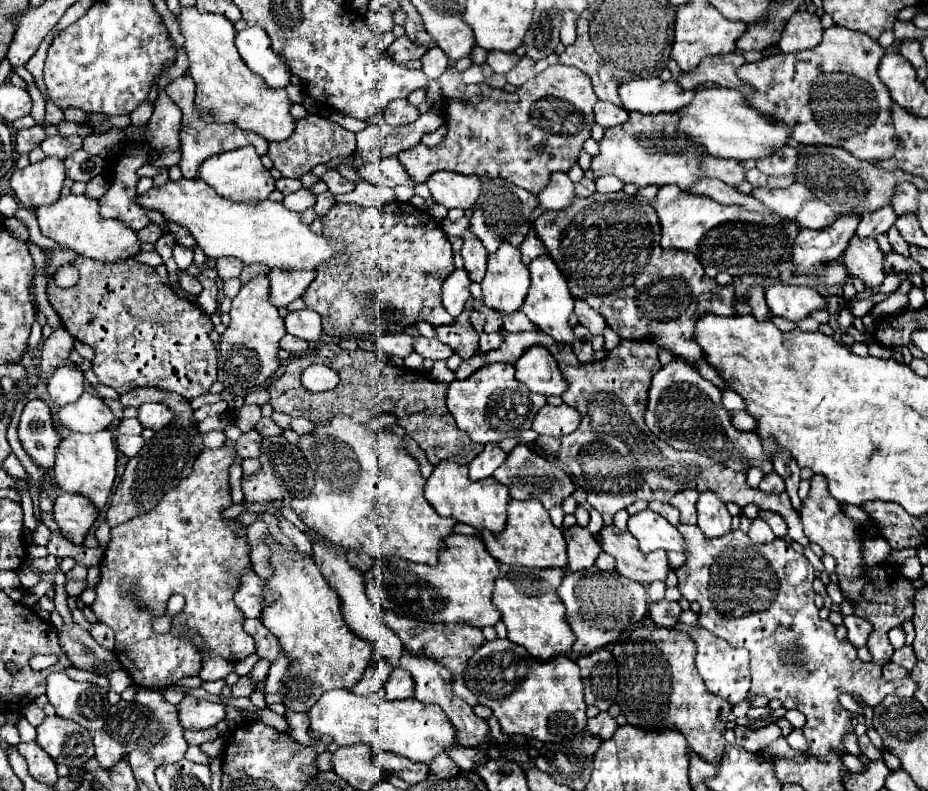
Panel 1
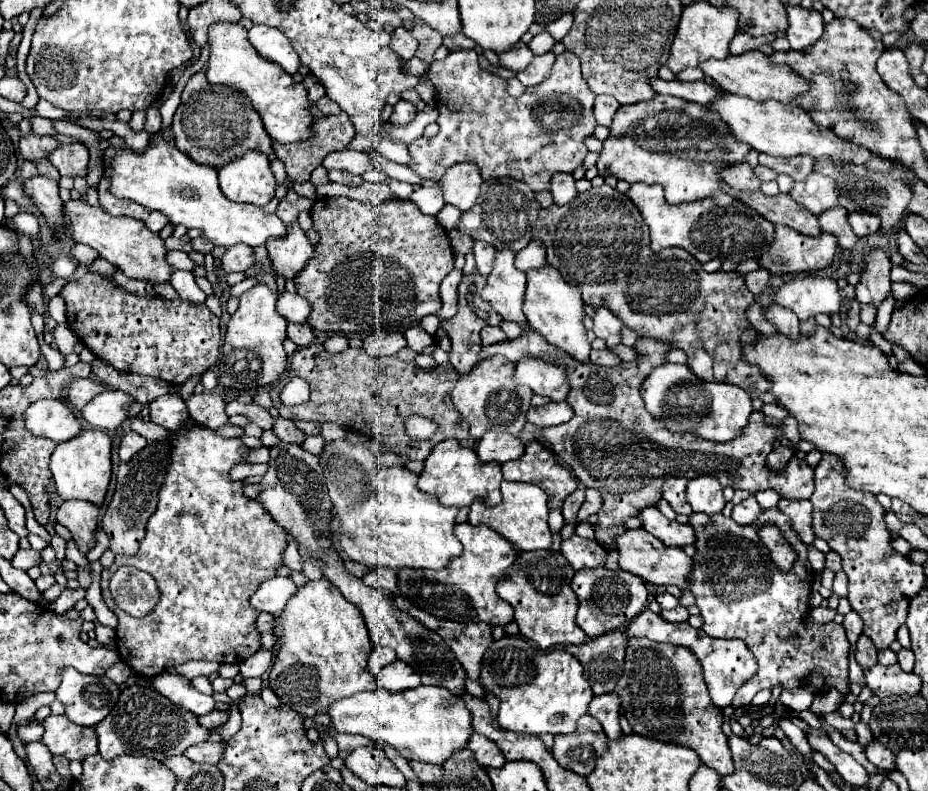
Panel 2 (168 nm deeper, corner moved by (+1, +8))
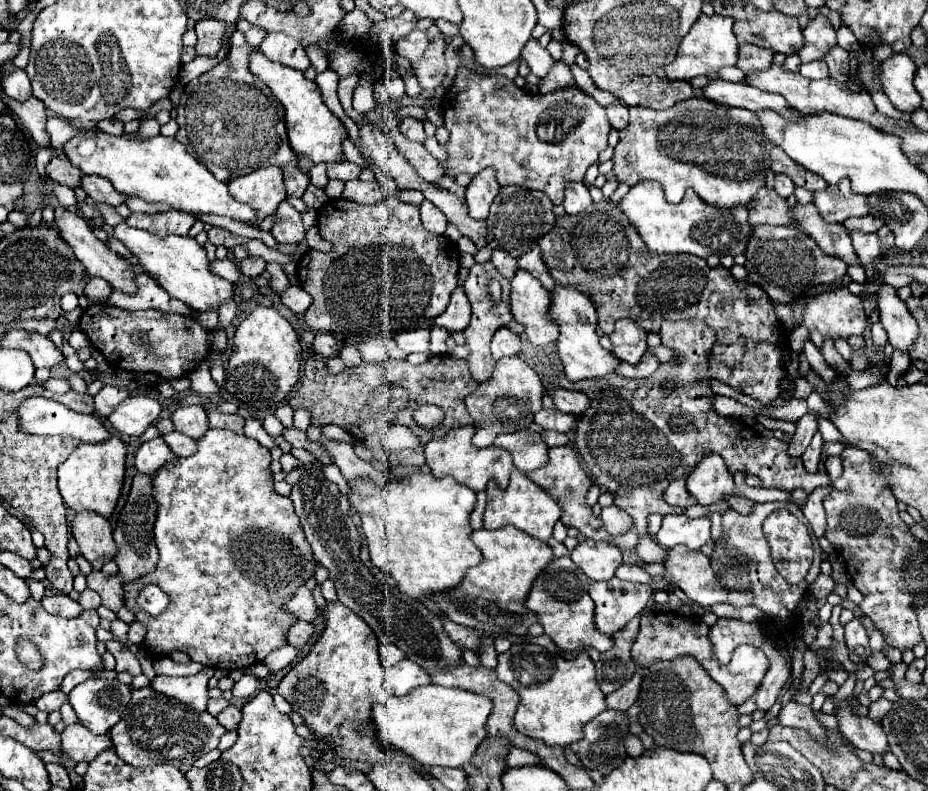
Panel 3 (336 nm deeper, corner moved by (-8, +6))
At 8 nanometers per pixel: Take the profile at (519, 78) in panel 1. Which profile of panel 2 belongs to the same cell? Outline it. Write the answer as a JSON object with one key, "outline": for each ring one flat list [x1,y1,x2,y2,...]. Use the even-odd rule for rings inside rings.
{"outline":[[545,53,545,55,537,55,533,57,531,65,525,69,525,71,519,71,515,77,525,85,537,85,541,83,549,73,551,73,551,65,555,61,555,55,553,53]]}

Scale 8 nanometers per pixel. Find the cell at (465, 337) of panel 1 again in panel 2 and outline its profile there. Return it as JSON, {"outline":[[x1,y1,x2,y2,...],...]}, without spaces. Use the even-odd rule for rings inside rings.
{"outline":[[465,275,461,285,459,285,459,311,455,317,441,321,441,329,451,339,451,353,449,361,459,373,471,371,471,367,479,361,479,351,481,351,481,329,487,325,487,321,479,319,467,305,467,289,473,281,485,281,483,275]]}

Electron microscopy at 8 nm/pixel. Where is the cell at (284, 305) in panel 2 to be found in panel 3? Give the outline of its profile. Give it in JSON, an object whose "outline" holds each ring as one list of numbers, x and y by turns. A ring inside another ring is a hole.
{"outline":[[298,285,286,287,286,289,280,293,280,299,282,299,282,303,284,303,290,311,294,311,294,313,304,313,304,311,310,307,310,303,312,303,312,297,310,297,304,289,300,289]]}

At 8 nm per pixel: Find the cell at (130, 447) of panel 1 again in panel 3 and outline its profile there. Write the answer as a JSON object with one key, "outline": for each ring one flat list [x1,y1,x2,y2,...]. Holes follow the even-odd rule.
{"outline":[[156,437,144,443,136,453,136,469,144,475,154,475,166,463,176,463,178,455,174,455,168,445,164,445,162,437]]}

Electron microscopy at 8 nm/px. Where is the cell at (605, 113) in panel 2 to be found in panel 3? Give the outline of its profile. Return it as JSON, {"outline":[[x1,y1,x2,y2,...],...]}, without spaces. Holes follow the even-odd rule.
{"outline":[[614,103,610,107,606,107,606,113,608,113,608,121,614,129,624,129,628,125,628,109,620,103]]}

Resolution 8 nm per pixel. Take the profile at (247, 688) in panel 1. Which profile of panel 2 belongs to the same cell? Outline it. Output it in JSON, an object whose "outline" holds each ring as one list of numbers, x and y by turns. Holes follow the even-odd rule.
{"outline":[[259,649,255,655,251,655,247,661,239,663,241,669,241,677,249,679,249,677,261,677,269,667,271,667,271,659,273,653,271,651,263,651]]}

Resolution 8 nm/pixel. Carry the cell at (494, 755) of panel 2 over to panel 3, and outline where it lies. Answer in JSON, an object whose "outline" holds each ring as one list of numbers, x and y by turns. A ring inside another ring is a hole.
{"outline":[[512,747,512,749,510,749,510,753,506,755,506,763,508,763,508,767,540,765,540,757,536,757,536,753,532,753,532,751,526,751,526,749]]}

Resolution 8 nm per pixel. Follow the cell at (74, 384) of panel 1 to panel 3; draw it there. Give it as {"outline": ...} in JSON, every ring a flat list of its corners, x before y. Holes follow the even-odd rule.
{"outline":[[106,385,96,397,94,397,94,403,96,403,96,415,100,417,108,417,112,413,112,409,116,409,116,405,120,405,120,401,128,399,128,391,122,389,122,387,112,387,112,385]]}

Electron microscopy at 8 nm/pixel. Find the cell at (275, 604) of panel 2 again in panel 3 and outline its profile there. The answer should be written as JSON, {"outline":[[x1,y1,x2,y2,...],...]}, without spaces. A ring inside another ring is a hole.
{"outline":[[300,587,296,595,286,603,286,609,300,617,302,621,314,621,318,617,318,607,314,603,312,593,306,587]]}

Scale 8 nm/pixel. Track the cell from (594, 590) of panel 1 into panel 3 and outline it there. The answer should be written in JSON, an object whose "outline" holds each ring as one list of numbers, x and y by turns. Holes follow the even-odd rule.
{"outline":[[612,577,612,581,592,583,588,593,596,603,596,627,608,635,620,631,654,595,650,585,630,583,618,577]]}

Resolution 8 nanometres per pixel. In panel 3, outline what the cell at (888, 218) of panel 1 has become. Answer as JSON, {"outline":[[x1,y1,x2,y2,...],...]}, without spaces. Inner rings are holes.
{"outline":[[866,215,866,217,854,217,854,219,848,219,842,223,846,227,846,231,864,231,864,233,876,233,884,221,878,219,878,217,872,217,872,215]]}

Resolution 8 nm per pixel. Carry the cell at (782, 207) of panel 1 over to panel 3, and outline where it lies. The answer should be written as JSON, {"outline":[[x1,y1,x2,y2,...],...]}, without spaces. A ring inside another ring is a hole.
{"outline":[[850,181,828,185,824,191,814,193,814,205,828,223,844,223,848,217,862,217,870,213,866,195,854,193]]}

